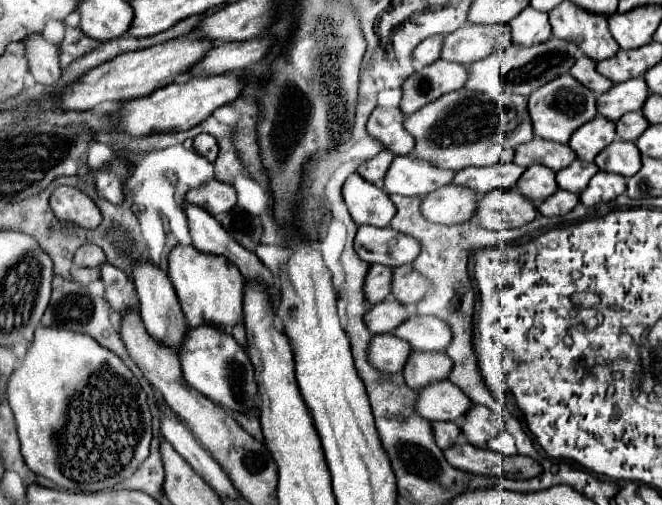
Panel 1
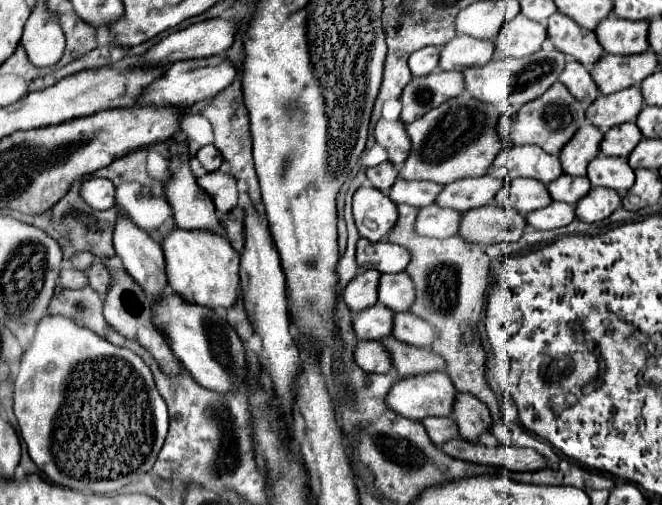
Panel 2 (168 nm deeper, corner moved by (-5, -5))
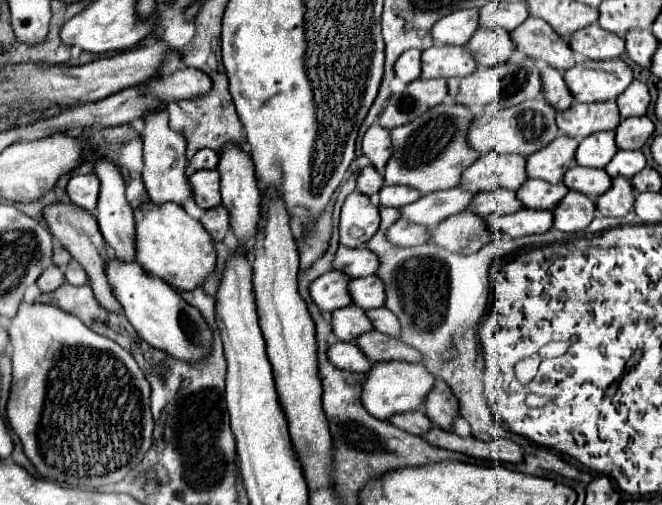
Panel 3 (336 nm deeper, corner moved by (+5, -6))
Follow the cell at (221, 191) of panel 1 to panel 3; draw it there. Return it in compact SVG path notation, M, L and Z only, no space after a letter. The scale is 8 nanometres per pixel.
M198 170L190 176L190 186L194 190L194 202L210 210L214 206L220 206L220 174L218 170Z

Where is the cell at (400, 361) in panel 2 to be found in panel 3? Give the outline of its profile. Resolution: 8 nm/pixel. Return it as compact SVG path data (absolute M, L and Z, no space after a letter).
M370 330L358 338L358 348L366 354L372 364L378 362L422 362L422 354L412 346L406 346L400 338L386 336L378 330Z

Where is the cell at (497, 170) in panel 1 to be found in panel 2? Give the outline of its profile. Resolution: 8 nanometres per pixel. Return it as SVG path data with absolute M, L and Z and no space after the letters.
M488 175L474 177L474 179L460 179L460 181L446 185L434 203L438 207L446 207L446 209L464 213L464 211L484 207L490 201L494 201L502 183L504 181L488 177Z

